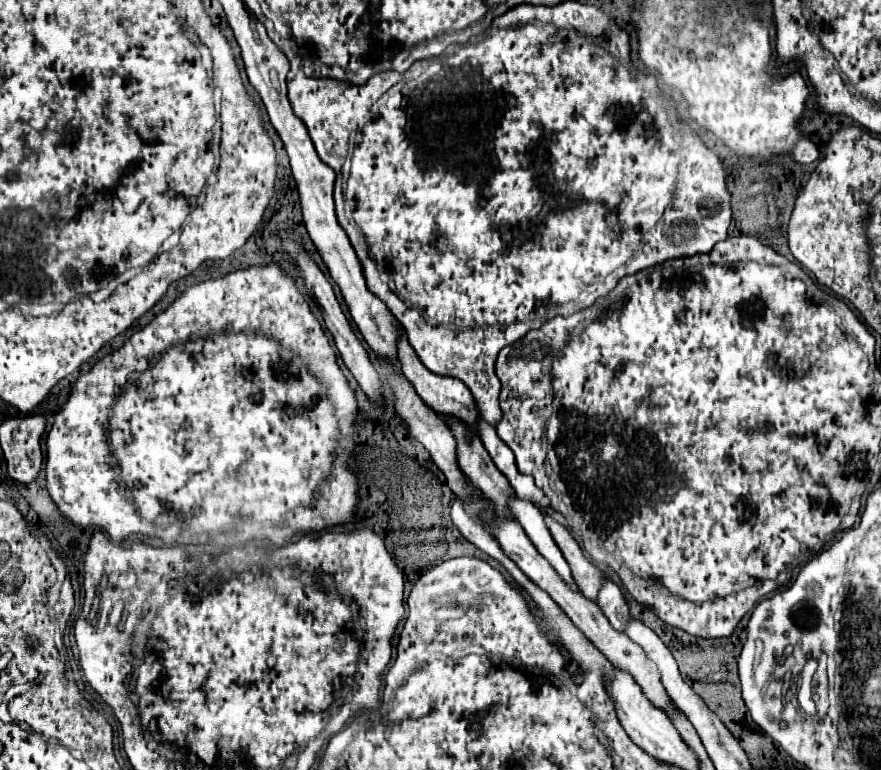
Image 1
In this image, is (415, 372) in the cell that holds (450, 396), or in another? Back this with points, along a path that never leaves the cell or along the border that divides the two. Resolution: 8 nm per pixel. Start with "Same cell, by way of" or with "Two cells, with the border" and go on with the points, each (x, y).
Same cell, by way of (435, 381)

